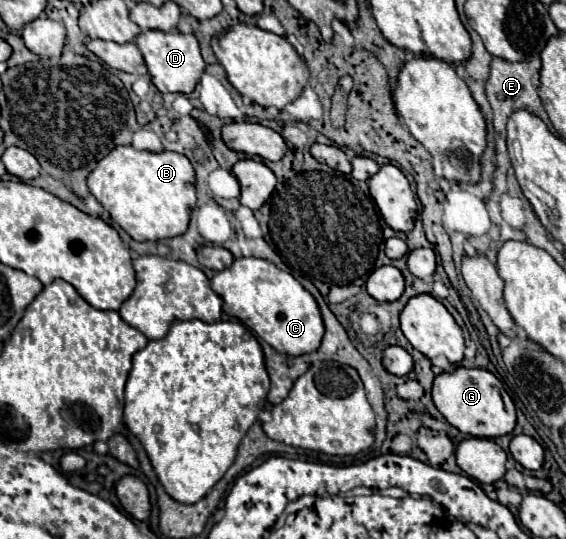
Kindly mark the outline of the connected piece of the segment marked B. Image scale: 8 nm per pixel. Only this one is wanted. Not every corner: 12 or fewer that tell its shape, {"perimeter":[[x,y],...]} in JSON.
{"perimeter":[[114,147],[90,193],[134,241],[186,233],[196,173],[176,151]]}

